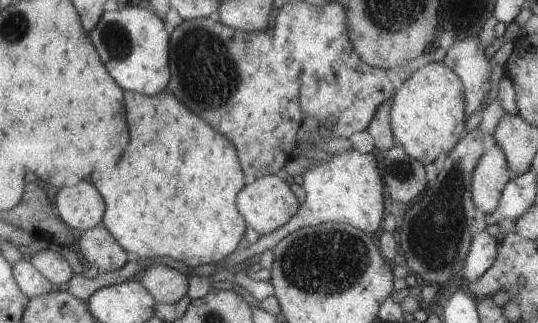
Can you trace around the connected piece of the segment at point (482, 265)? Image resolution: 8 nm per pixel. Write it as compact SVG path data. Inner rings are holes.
M492 229L477 231L472 235L462 271L462 278L465 281L475 281L475 278L478 278L488 267L491 267L497 255L499 241Z

